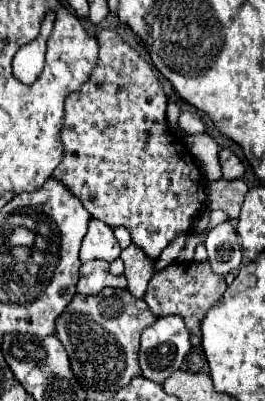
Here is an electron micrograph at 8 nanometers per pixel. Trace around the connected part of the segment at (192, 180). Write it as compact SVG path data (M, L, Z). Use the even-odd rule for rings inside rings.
M103 29L101 33L97 33L95 39L99 43L97 65L89 81L85 81L85 85L81 85L77 93L71 93L69 101L65 101L65 121L61 129L63 159L53 171L53 179L61 181L85 205L91 217L95 217L89 221L87 235L83 237L81 261L115 261L121 253L121 247L111 231L115 227L125 227L131 233L133 243L139 245L139 249L143 249L147 257L157 259L161 251L181 233L189 233L193 229L193 221L197 221L197 213L205 211L207 199L209 209L221 209L229 217L237 219L245 193L249 189L247 183L243 179L221 179L209 183L207 189L207 179L191 157L189 149L167 127L167 97L151 65L125 39L121 39L115 29Z

